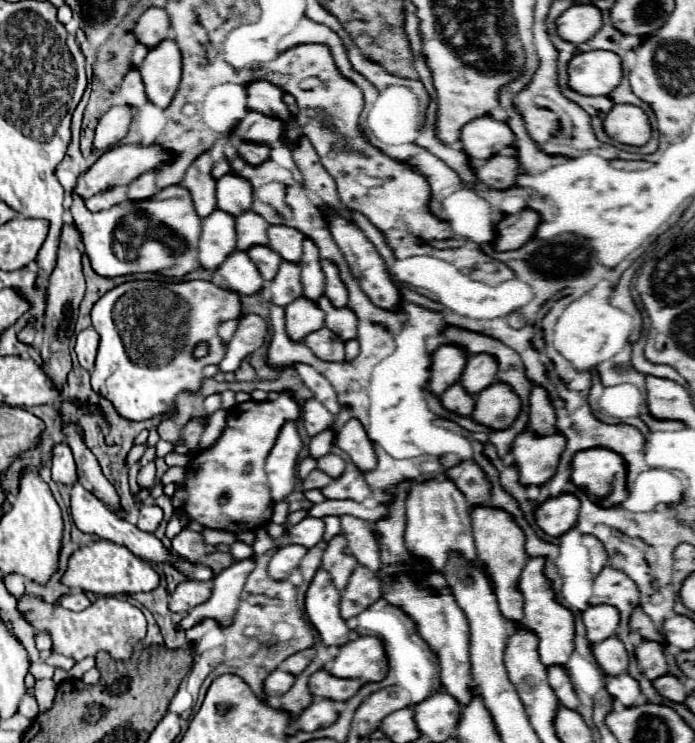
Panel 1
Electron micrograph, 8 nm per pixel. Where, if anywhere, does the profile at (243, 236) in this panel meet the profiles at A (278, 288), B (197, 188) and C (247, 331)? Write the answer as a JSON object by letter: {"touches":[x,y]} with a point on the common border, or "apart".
{"A":"apart","B":"apart","C":"apart"}

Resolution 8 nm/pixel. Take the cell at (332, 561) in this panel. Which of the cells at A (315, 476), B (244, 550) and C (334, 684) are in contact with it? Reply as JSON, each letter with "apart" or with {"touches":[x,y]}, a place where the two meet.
{"A":"apart","B":"apart","C":"apart"}

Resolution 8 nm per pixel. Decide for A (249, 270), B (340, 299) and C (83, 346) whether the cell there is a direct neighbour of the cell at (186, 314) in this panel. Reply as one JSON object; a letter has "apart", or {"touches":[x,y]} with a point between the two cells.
{"A":{"touches":[226,289]},"B":"apart","C":{"touches":[97,347]}}

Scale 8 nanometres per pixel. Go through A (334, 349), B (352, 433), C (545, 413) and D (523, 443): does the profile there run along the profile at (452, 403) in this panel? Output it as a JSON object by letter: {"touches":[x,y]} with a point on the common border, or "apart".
{"A":"apart","B":"apart","C":"apart","D":"apart"}

